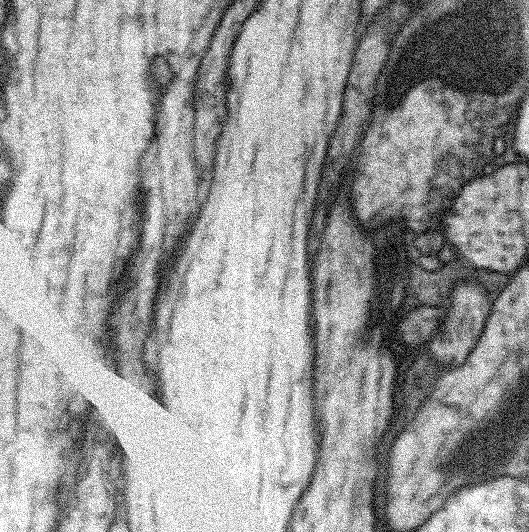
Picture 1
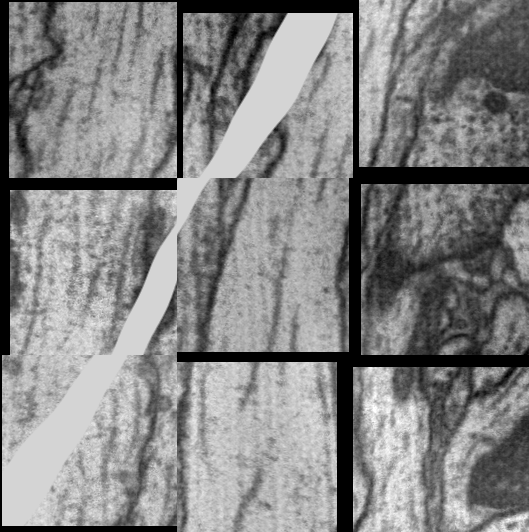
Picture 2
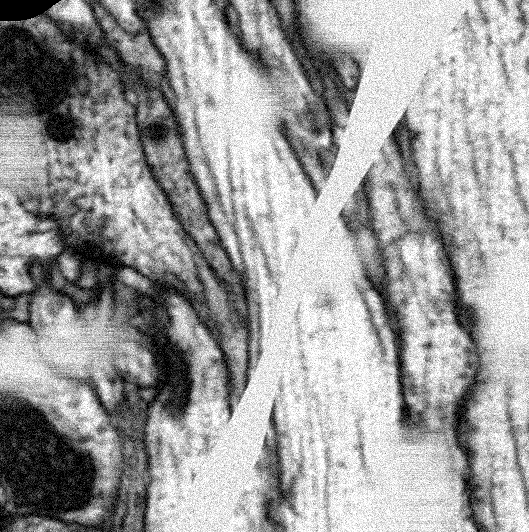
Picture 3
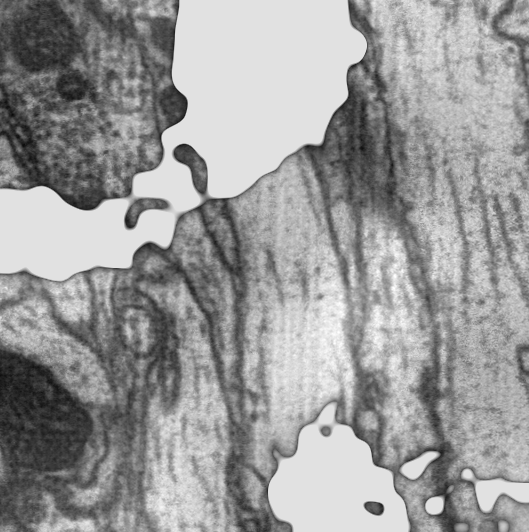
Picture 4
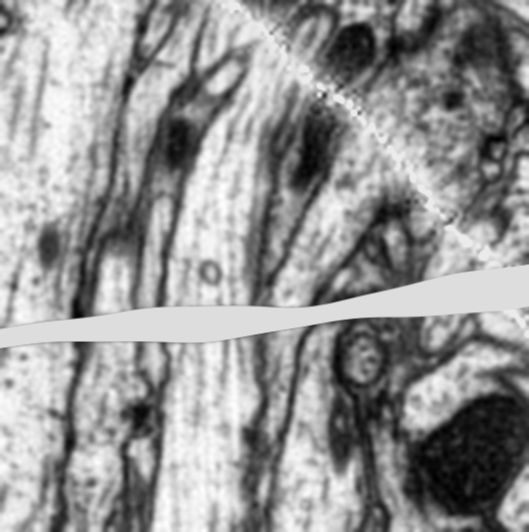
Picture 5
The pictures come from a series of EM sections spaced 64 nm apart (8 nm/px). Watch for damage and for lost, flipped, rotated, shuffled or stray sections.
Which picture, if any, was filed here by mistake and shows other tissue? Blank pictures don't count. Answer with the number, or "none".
none

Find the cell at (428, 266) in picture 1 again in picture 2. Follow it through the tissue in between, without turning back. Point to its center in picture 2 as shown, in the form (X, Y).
(480, 281)

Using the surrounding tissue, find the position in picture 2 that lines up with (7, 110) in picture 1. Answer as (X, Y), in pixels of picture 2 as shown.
(37, 113)

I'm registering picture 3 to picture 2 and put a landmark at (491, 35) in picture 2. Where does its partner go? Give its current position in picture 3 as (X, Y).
(52, 55)

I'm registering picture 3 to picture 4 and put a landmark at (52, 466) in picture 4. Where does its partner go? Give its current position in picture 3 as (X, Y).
(56, 504)

